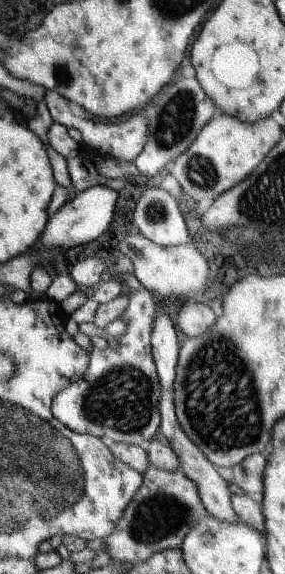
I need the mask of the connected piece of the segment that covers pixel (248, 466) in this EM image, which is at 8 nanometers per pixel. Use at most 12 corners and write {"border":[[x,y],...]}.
{"border":[[263,452],[247,455],[233,467],[239,492],[262,495],[268,459]]}

